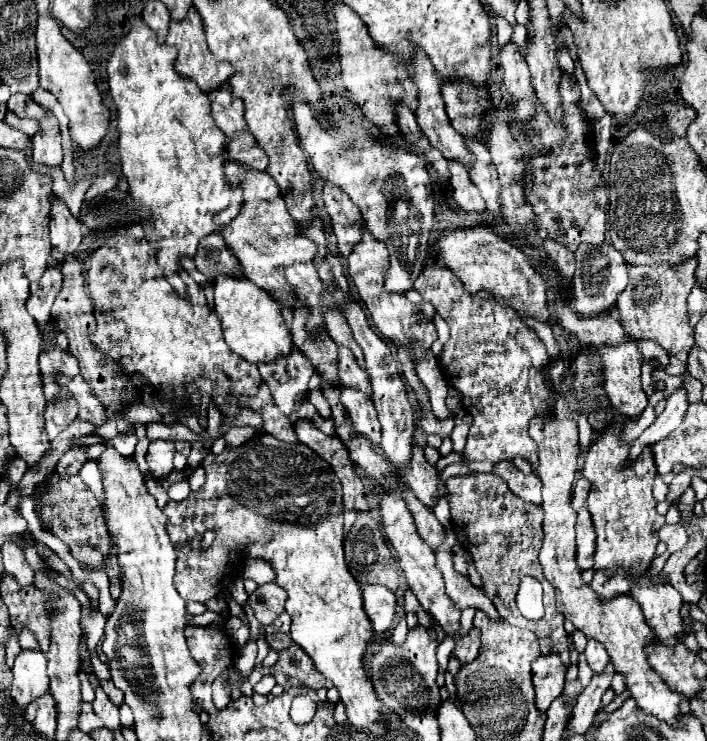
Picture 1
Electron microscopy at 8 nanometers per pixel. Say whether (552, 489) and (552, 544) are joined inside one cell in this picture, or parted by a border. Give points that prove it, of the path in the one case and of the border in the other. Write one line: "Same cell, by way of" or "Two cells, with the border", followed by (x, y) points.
Same cell, by way of (558, 502)

